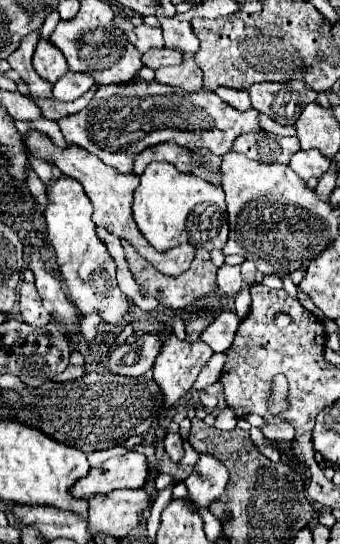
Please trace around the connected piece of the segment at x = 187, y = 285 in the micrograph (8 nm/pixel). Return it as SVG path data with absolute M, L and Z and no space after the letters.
M122 241L122 245L124 245L126 261L128 261L128 265L130 265L130 271L132 271L134 279L136 279L140 285L144 285L146 293L148 293L150 297L158 299L160 305L166 305L166 307L170 307L170 309L184 309L184 307L192 305L194 299L200 299L200 297L208 295L208 293L216 287L216 267L212 265L212 261L210 261L206 249L198 249L198 251L196 251L196 257L194 257L194 263L192 263L190 271L182 273L180 277L168 277L168 275L162 275L160 271L156 271L148 261L144 261L144 259L138 255L138 251L136 251L130 243Z

